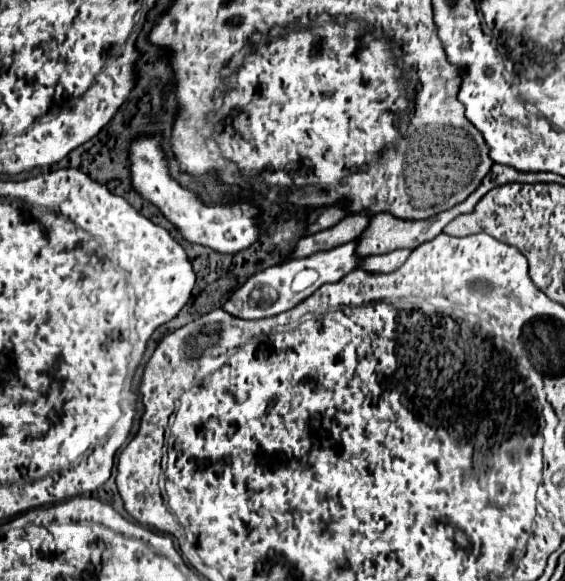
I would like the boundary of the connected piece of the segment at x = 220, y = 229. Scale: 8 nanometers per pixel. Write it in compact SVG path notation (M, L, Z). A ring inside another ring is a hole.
M142 136L130 144L130 172L132 172L132 186L134 190L154 206L162 210L162 214L176 224L182 236L188 242L204 244L212 250L222 254L236 254L246 250L246 246L254 244L258 238L256 216L258 210L250 202L234 202L234 204L204 204L194 192L182 188L176 180L168 174L168 164L164 160L164 152L160 150L160 136ZM204 240L204 242L202 242Z

